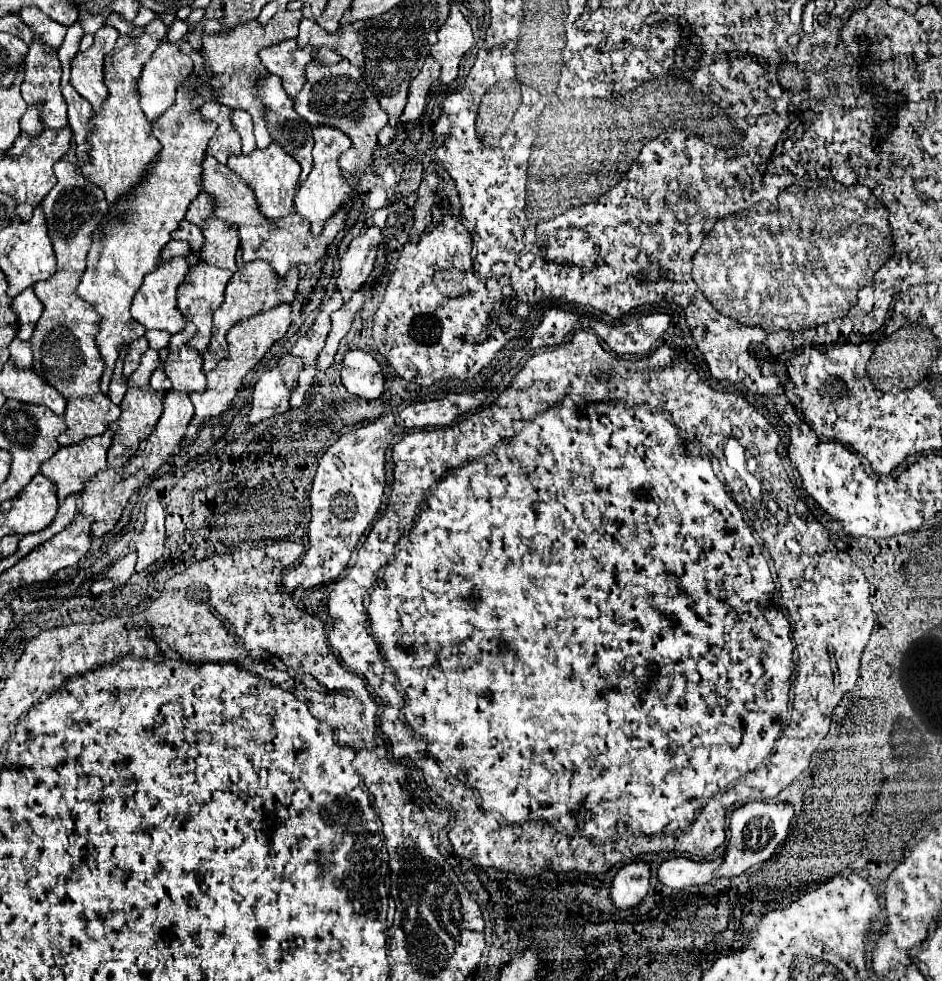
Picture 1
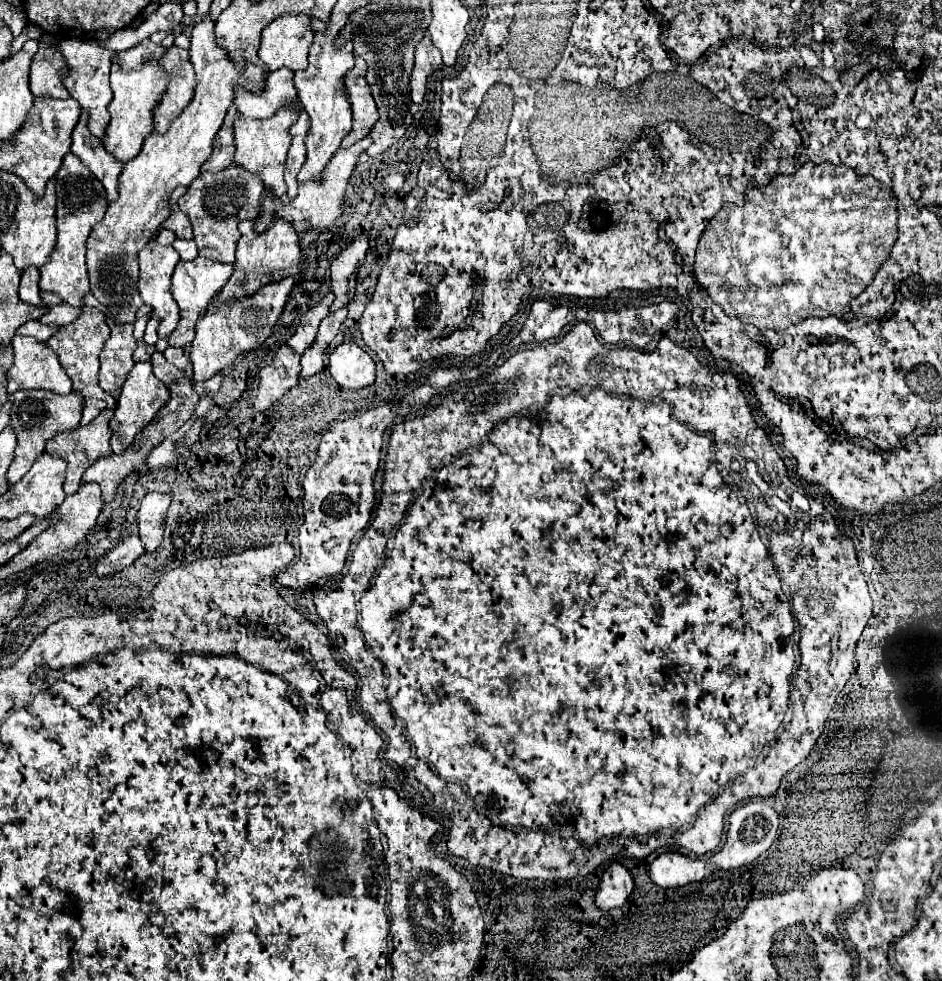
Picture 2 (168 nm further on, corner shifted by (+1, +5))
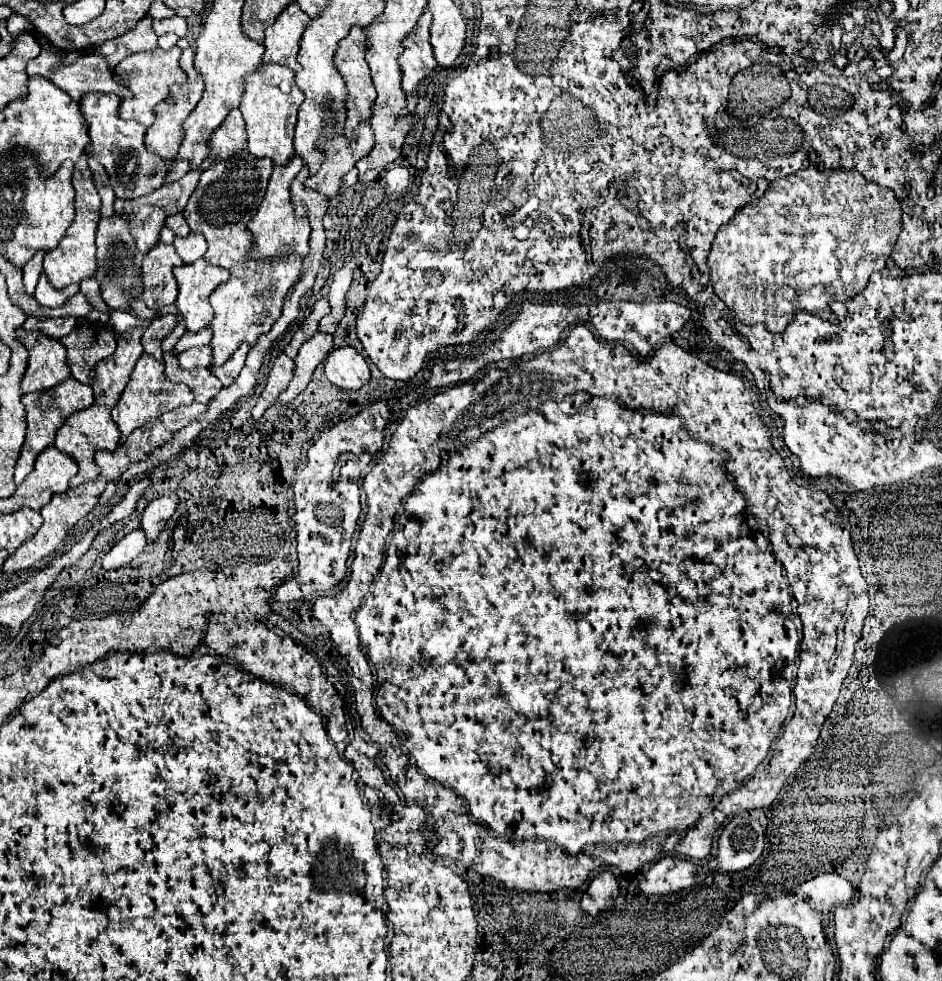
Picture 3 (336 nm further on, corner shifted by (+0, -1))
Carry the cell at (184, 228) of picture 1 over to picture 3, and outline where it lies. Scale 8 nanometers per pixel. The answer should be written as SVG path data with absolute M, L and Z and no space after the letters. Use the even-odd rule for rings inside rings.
M172 214L166 218L166 226L176 234L176 236L188 236L190 234L190 228L188 228L188 222L184 220L182 214Z

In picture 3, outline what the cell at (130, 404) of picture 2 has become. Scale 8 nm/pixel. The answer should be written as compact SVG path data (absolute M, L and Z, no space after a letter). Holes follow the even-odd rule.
M142 354L134 372L130 374L130 382L126 384L118 404L112 408L112 420L118 424L122 434L120 442L124 442L128 434L132 434L132 430L144 426L152 418L158 418L168 410L174 410L178 406L188 406L192 402L194 398L184 384L174 384L164 376L164 362L154 360L150 354Z

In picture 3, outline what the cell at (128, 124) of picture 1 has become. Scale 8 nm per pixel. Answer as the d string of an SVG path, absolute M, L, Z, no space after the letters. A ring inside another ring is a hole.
M174 46L170 50L156 48L156 50L132 54L118 64L116 72L128 80L128 88L134 92L132 100L126 100L120 104L120 116L124 120L136 120L144 126L150 126L154 122L154 106L158 102L162 102L162 98L166 98L172 84L182 84L186 80L186 74L178 64L180 54L182 54L182 50L178 46Z

